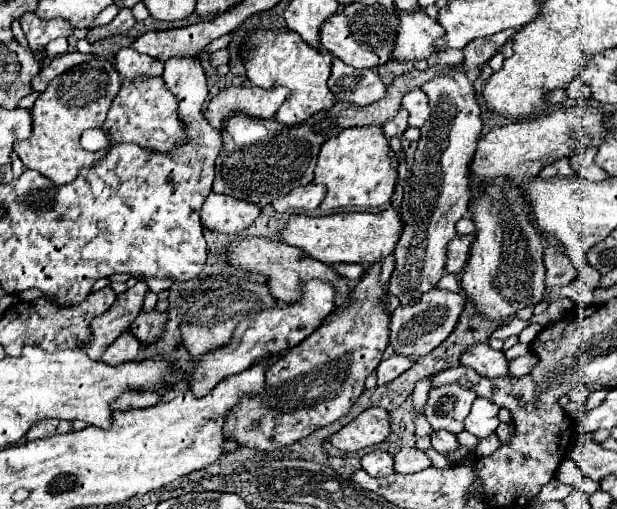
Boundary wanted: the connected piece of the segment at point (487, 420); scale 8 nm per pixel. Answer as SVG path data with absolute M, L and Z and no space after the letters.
M476 398L470 414L464 418L464 430L478 438L490 436L498 428L498 406L486 398Z

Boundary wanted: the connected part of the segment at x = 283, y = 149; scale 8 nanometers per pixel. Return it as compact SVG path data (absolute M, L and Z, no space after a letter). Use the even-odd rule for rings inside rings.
M436 64L424 72L412 68L410 72L394 78L394 82L386 88L386 96L376 104L368 104L360 108L356 104L336 102L330 110L316 112L308 120L296 126L284 126L274 118L260 120L246 114L232 114L228 120L224 120L224 126L220 130L222 150L220 156L216 158L216 180L212 184L212 192L242 198L264 208L272 200L286 196L292 188L306 186L312 182L320 146L328 138L336 136L338 132L350 126L370 126L370 124L382 126L386 120L392 120L392 116L396 116L400 108L400 100L406 92L420 88L432 76L444 74L446 70L448 66L444 64Z

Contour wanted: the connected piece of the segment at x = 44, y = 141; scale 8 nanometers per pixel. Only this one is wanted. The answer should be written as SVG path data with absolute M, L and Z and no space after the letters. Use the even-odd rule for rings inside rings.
M94 58L86 66L56 76L48 88L38 96L32 106L32 134L28 140L16 142L14 152L20 156L26 168L38 170L54 184L68 184L80 172L80 168L92 166L104 156L104 152L86 152L80 146L80 136L88 128L100 128L106 120L106 112L112 100L118 96L122 78L104 58Z

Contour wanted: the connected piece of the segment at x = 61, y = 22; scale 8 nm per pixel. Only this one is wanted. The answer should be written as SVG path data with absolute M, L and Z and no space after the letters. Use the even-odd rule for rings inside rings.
M26 12L20 18L24 36L28 40L28 46L36 58L44 58L46 44L56 40L58 36L70 36L72 34L72 24L64 18L52 18L52 20L40 20L34 12Z

